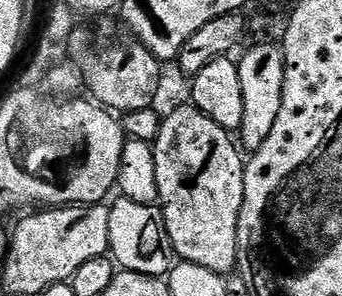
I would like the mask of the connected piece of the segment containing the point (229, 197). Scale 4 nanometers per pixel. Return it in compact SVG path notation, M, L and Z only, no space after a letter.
M178 105L171 115L160 121L158 136L153 143L154 163L157 164L158 203L174 255L180 261L199 264L211 272L227 276L238 265L236 228L239 226L241 204L244 203L245 160L228 131L209 120L194 105L186 105Z

